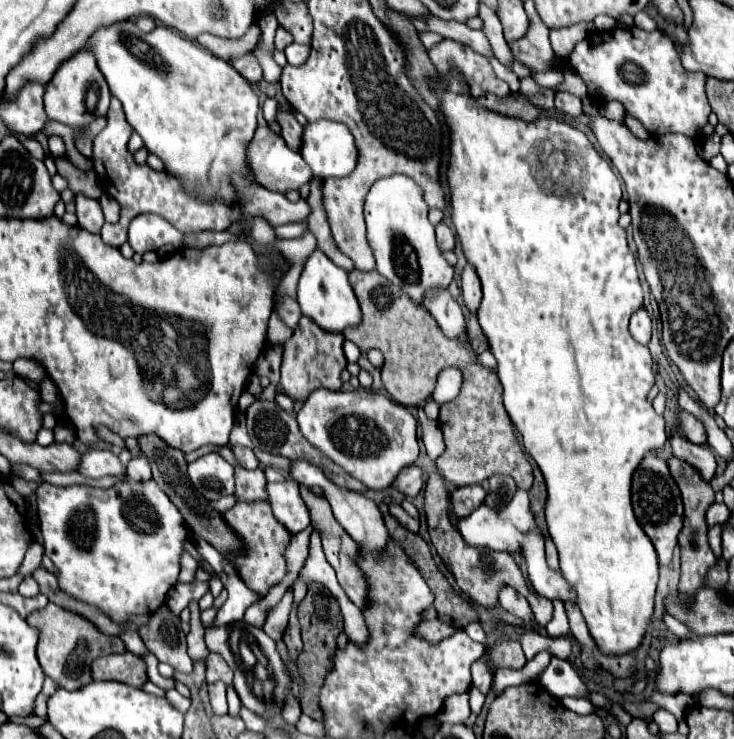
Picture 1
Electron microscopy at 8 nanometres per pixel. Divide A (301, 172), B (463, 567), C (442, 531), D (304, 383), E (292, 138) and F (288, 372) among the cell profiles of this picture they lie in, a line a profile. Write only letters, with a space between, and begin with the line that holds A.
A
B C
D F
E

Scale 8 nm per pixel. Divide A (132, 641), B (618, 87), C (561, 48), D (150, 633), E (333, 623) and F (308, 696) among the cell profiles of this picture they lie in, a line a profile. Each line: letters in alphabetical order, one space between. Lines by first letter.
A
B
C
D
E F

